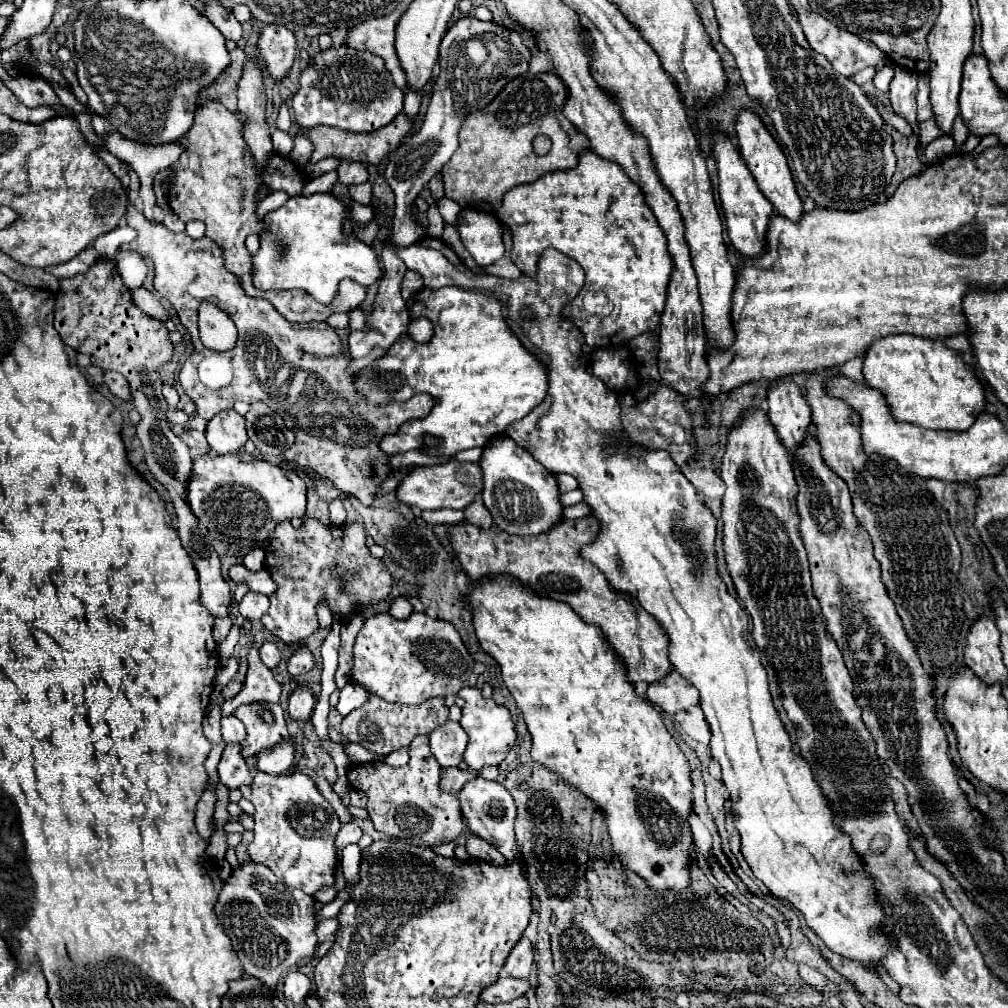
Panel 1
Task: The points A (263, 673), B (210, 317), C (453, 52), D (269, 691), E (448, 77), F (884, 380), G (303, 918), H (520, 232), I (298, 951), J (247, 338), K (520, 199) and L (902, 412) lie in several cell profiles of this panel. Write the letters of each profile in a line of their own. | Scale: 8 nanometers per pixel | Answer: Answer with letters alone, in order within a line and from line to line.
A D
B
C E
F L
G I
H K
J

